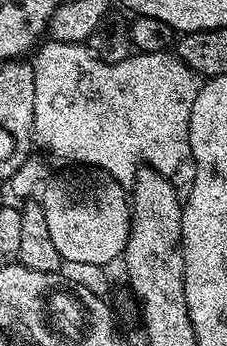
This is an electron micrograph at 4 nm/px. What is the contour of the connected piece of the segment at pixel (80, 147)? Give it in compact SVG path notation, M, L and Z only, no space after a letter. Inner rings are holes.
M52 40L45 41L36 48L32 56L31 64L35 79L35 109L33 113L33 142L39 148L50 151L53 155L58 155L61 159L70 159L73 163L86 163L89 167L97 167L98 172L104 173L121 184L125 189L132 188L133 179L137 176L139 168L147 166L155 169L161 175L170 177L176 176L176 171L184 163L190 162L189 153L189 126L191 125L191 105L195 105L195 97L199 93L202 80L191 68L189 68L176 54L160 51L159 53L147 53L142 55L134 53L128 59L118 63L105 63L93 54L92 50L84 42L63 43Z

